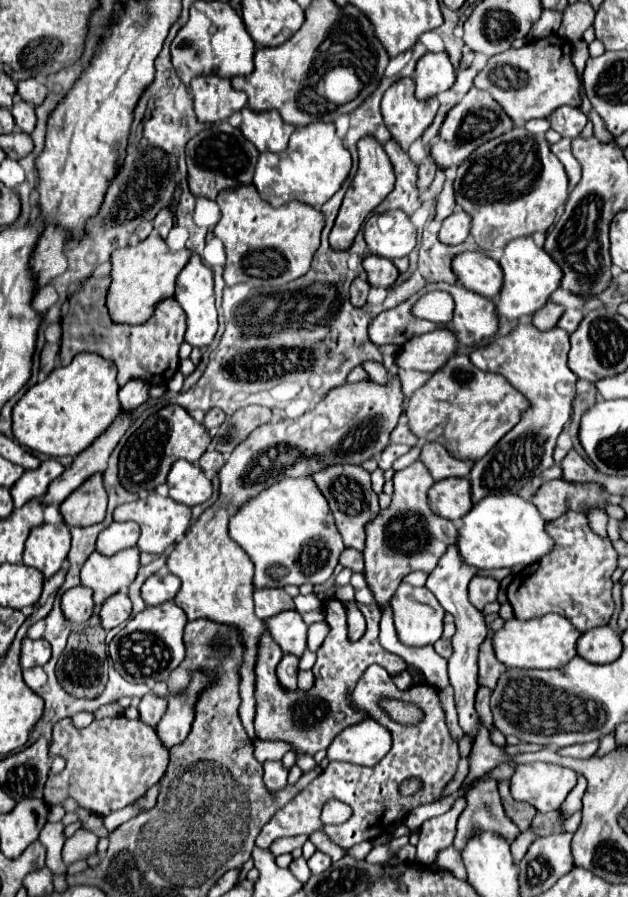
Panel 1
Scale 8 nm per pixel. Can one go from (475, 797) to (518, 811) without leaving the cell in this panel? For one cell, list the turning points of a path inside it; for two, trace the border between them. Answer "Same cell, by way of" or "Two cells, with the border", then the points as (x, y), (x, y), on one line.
Two cells, with the border (498, 781), (497, 787), (504, 812), (521, 831)

